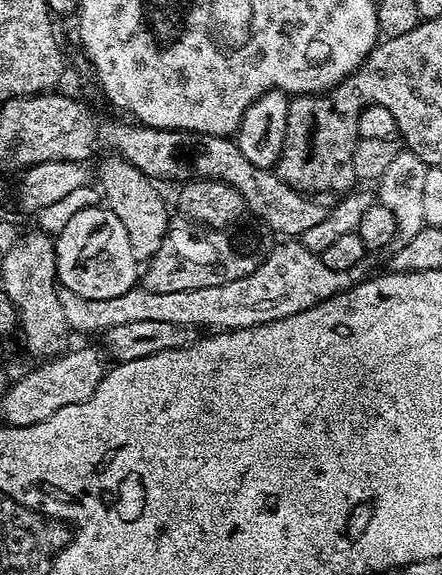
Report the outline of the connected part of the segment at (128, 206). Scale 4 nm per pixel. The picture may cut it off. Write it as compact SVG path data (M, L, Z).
M107 157L99 169L99 187L109 211L118 215L127 230L131 249L139 263L148 262L158 251L169 229L171 213L157 191L152 178L124 158Z

